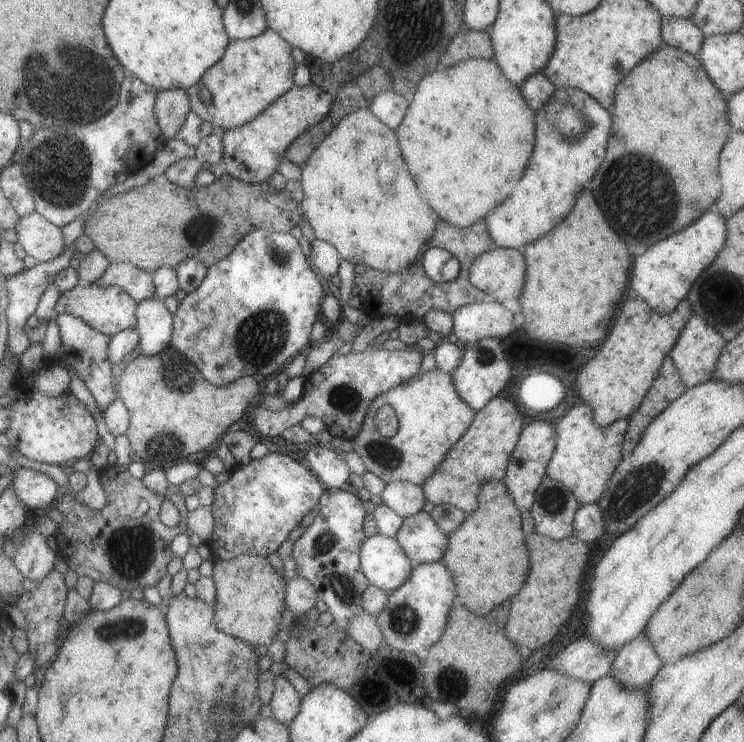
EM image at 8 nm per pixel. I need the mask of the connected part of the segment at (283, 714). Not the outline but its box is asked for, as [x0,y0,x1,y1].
[269,675,303,725]

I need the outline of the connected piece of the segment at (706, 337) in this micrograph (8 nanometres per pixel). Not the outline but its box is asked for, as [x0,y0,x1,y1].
[669,314,726,388]

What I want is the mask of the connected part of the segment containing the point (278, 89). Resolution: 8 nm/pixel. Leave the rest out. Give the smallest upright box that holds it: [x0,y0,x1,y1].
[186,28,295,130]

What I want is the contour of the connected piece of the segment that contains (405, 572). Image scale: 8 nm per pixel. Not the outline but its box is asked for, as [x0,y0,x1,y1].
[361,533,414,593]

